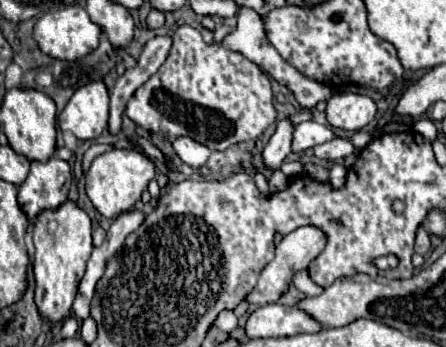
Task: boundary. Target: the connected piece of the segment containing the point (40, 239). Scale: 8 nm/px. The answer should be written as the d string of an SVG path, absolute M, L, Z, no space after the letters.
M64 202L56 212L44 210L34 222L34 280L36 292L34 302L40 318L50 322L62 322L70 316L72 302L76 298L76 290L80 278L84 276L86 262L92 252L92 222L84 210L80 210L74 202Z

